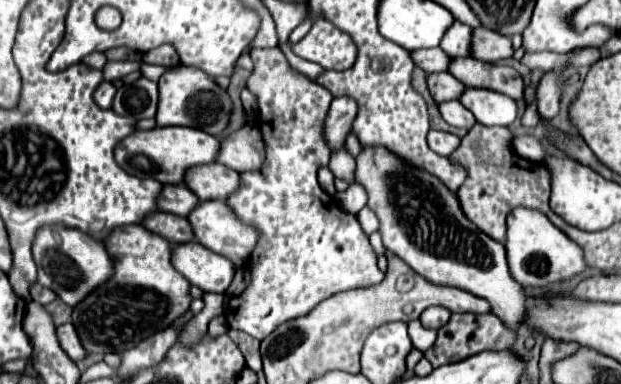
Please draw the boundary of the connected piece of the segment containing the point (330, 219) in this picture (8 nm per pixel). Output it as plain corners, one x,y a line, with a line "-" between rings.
278,46
252,48
250,58
254,62
254,70
246,86
258,96
266,162
260,172
240,174
240,192
236,192
228,204
244,222
252,222
260,230
260,244
256,244
246,264
252,270
252,284
244,290
244,294
230,298
226,308
228,312
224,312
224,316
230,328
242,330
252,338
266,338
278,324
310,312
310,308
328,296
380,284
384,274
378,268
376,254
360,228
358,216
342,210
336,200
320,188
316,178
318,168
326,166
330,160
330,146
324,138
324,118
332,102
332,94
294,70

